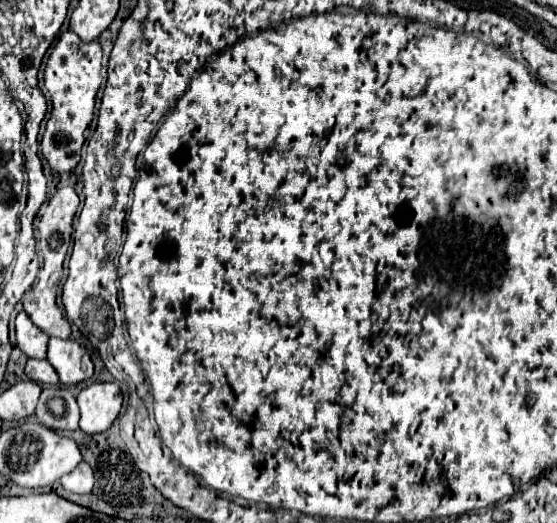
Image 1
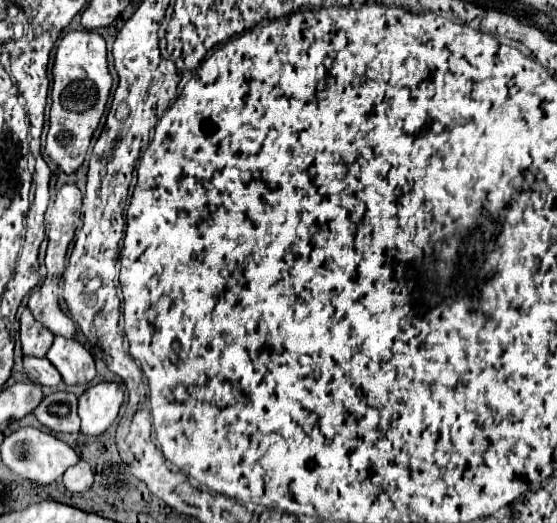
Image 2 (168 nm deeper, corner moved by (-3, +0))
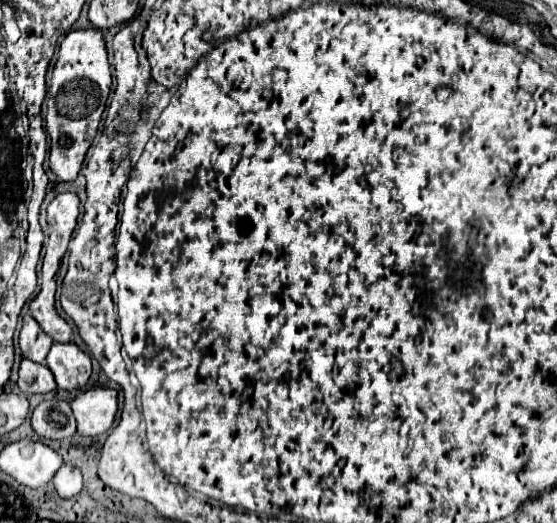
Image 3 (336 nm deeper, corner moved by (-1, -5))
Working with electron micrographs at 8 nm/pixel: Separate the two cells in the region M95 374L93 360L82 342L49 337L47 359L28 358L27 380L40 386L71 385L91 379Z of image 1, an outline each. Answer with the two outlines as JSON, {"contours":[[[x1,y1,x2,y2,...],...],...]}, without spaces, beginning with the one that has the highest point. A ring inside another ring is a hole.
{"contours":[[[49,337,47,360,56,369,60,385,79,384,95,374,93,360,82,342]],[[28,358,25,366,25,376,27,380,35,381,40,386,60,385,58,373,47,359]]]}

